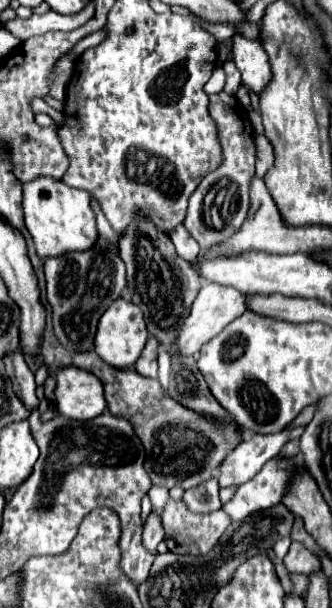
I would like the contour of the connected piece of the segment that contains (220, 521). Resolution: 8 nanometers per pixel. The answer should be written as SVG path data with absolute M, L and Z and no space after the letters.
M170 497L162 511L162 525L166 531L164 541L166 541L168 549L176 555L206 555L220 541L220 537L228 529L230 521L232 519L222 509L212 511L212 513L192 513L192 511L188 511L188 507L182 499L176 501Z

